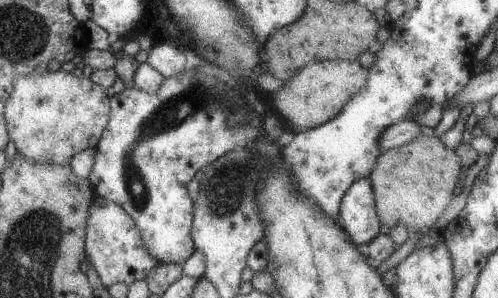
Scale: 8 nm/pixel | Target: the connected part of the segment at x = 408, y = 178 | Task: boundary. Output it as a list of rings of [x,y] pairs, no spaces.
[[[420,134],[412,143],[380,152],[369,175],[379,221],[394,229],[404,225],[409,232],[429,231],[458,193],[464,176],[462,159],[439,137]]]

